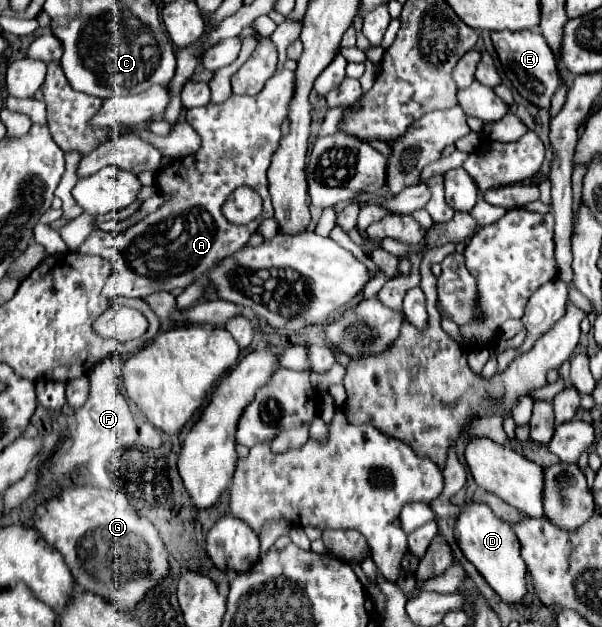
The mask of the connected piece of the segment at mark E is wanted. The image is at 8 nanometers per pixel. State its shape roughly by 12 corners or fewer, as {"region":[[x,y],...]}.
{"region":[[538,30],[492,32],[506,76],[548,108],[560,86],[556,58]]}

